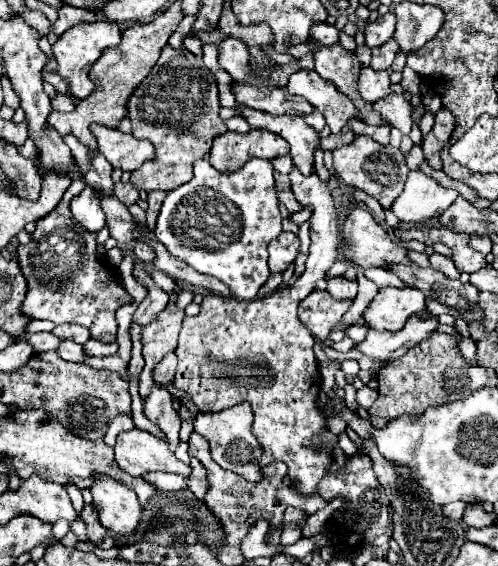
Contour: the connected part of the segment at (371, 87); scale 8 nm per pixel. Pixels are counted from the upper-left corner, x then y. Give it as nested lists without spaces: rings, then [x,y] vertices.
[[[364,68],[364,70],[360,72],[358,92],[360,92],[360,96],[362,96],[366,102],[370,102],[370,104],[374,104],[376,100],[392,94],[388,72],[372,72],[372,68]]]

